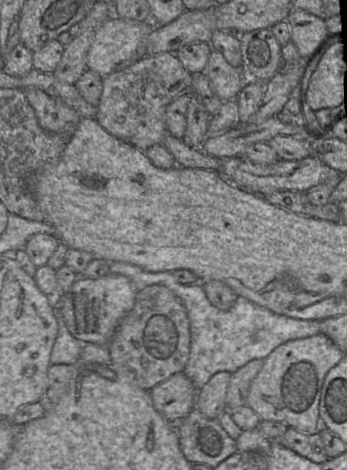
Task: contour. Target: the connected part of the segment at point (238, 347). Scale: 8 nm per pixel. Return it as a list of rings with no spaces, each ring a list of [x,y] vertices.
[[[119,261],[109,262],[109,267],[111,273],[129,278],[137,292],[151,285],[164,285],[182,301],[191,326],[191,351],[183,372],[197,390],[220,371],[234,373],[252,360],[265,359],[287,341],[321,333],[323,320],[303,320],[278,314],[240,296],[231,309],[220,310],[210,302],[202,283],[184,285],[170,271],[148,272],[136,265]]]

